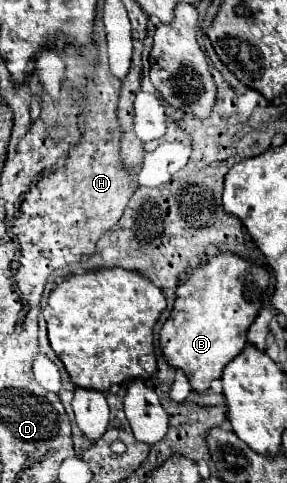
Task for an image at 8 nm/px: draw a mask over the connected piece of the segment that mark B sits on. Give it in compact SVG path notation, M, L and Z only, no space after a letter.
M218 253L206 265L196 269L190 279L176 289L172 315L160 331L164 359L182 369L196 393L204 393L212 379L218 379L224 367L246 347L246 333L266 299L270 275L260 265Z

